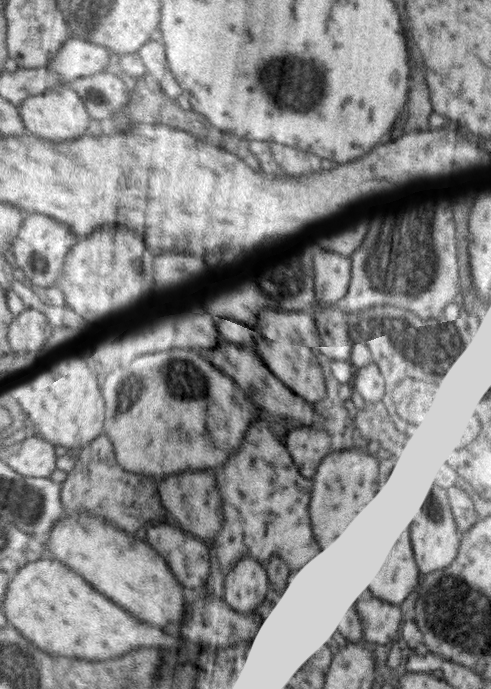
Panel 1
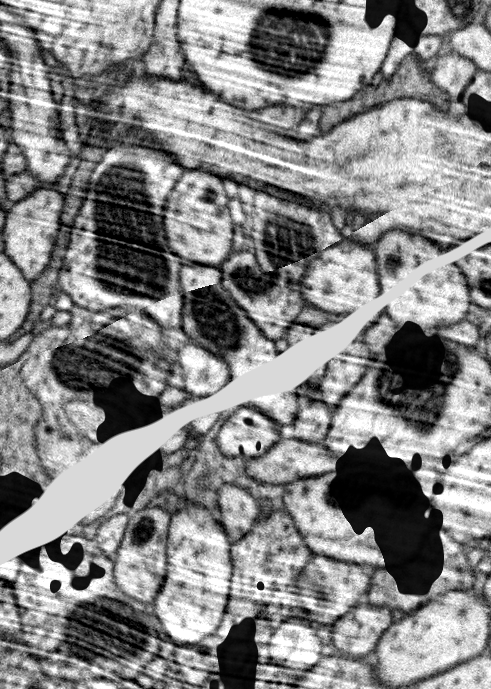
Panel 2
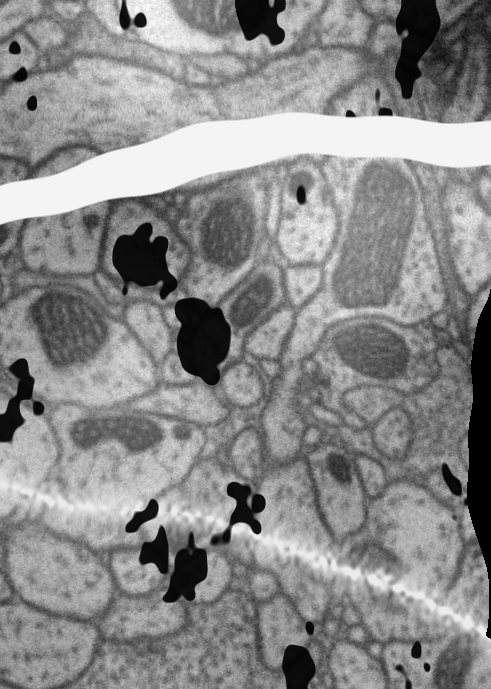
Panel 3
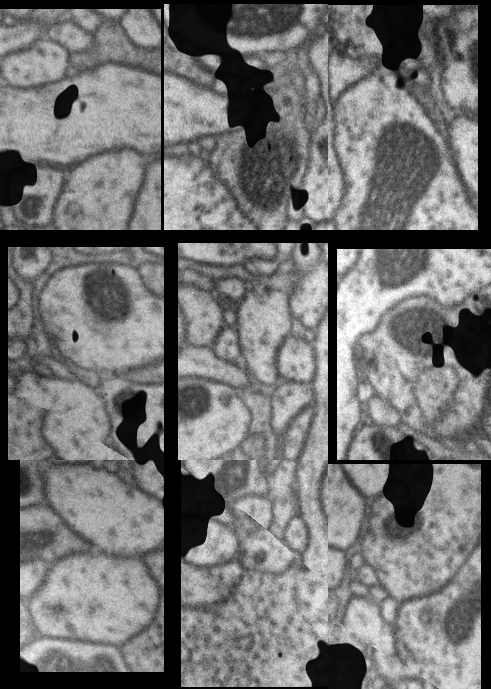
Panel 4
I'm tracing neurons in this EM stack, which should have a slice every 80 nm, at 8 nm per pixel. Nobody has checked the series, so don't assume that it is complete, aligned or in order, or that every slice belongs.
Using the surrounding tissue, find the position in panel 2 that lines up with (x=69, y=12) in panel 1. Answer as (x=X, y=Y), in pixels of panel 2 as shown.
(x=482, y=2)

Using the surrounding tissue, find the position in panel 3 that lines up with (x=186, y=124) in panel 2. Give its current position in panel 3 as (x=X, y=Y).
(x=318, y=88)

